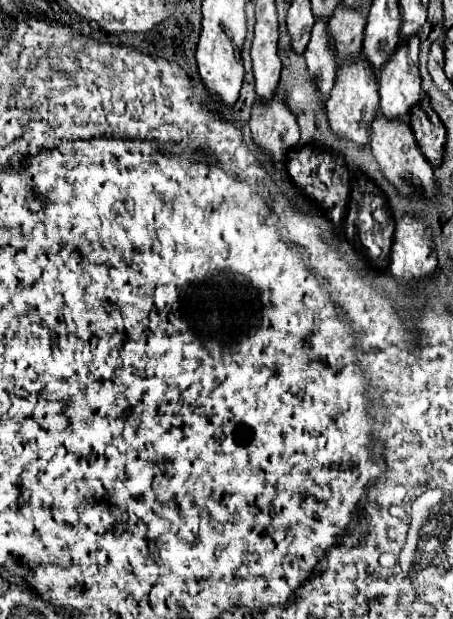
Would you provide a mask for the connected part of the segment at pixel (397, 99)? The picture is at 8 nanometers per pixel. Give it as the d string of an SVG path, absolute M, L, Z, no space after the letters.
M410 36L408 40L400 42L398 48L390 54L386 64L378 72L378 92L380 92L380 112L392 120L404 120L408 122L412 106L416 106L422 98L422 88L420 88L420 74L418 74L418 36Z

